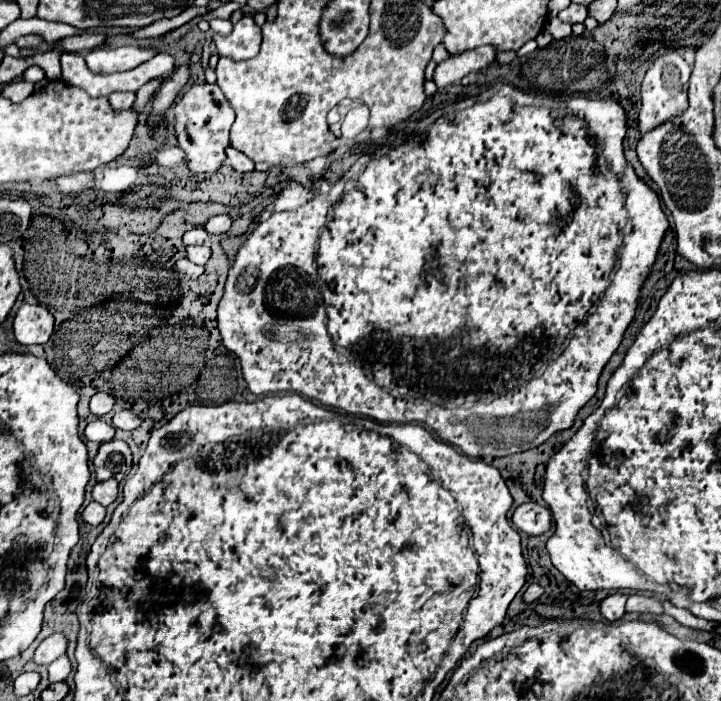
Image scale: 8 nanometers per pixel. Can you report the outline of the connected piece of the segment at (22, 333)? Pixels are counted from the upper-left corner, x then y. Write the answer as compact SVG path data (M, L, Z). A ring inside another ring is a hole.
M22 305L14 317L14 335L22 345L46 343L54 331L54 317L42 305Z

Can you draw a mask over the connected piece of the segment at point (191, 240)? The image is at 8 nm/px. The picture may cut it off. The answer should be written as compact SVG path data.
M196 227L196 229L188 231L188 233L182 237L184 245L202 245L204 239L206 239L206 231L204 231L204 227Z

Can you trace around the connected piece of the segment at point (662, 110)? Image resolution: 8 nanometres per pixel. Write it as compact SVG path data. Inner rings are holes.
M666 53L654 61L654 65L646 71L646 77L642 81L642 109L638 119L640 135L646 135L648 131L652 131L652 127L662 125L664 119L674 119L676 115L686 111L690 75L692 67L678 53Z

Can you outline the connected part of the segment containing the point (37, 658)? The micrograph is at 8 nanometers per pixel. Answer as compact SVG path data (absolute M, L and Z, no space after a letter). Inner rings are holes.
M54 633L50 637L46 637L34 651L34 663L38 665L50 665L52 661L56 661L58 657L62 657L66 653L66 637L62 633Z

